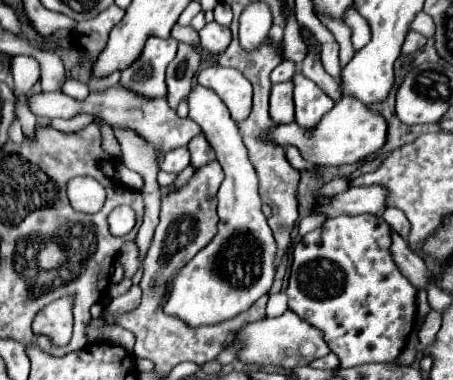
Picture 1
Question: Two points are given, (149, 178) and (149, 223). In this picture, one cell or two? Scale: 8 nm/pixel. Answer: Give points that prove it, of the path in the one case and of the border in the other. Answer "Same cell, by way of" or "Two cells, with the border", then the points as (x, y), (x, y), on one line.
Same cell, by way of (154, 196)

